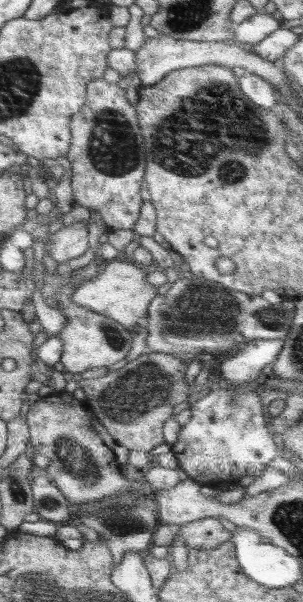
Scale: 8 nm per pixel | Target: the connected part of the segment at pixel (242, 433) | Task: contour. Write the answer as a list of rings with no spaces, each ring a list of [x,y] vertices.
[[[221,388],[191,404],[191,418],[181,427],[171,451],[190,478],[212,490],[221,482],[235,485],[243,475],[262,475],[268,463],[281,453],[279,441],[266,427],[264,409],[256,392]]]

